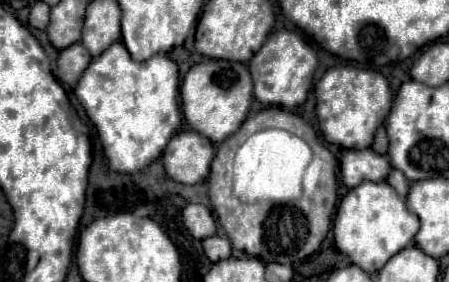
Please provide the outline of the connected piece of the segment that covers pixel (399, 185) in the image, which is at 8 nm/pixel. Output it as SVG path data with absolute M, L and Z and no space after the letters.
M393 169L393 171L391 171L391 175L387 177L387 183L389 183L401 197L405 197L407 191L409 191L409 181L407 181L407 177L405 177L399 169Z

